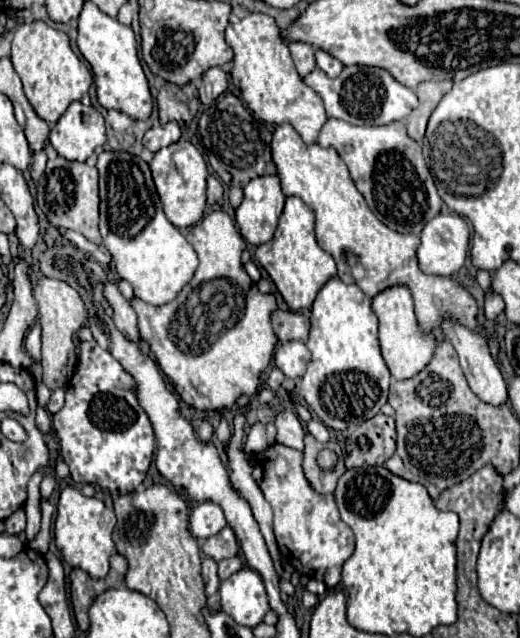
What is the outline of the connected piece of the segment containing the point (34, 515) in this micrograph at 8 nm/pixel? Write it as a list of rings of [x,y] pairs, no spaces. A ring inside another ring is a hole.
[[[38,472],[28,482],[28,500],[24,504],[24,512],[28,516],[26,542],[32,540],[40,530],[40,482],[42,482],[42,474]]]

